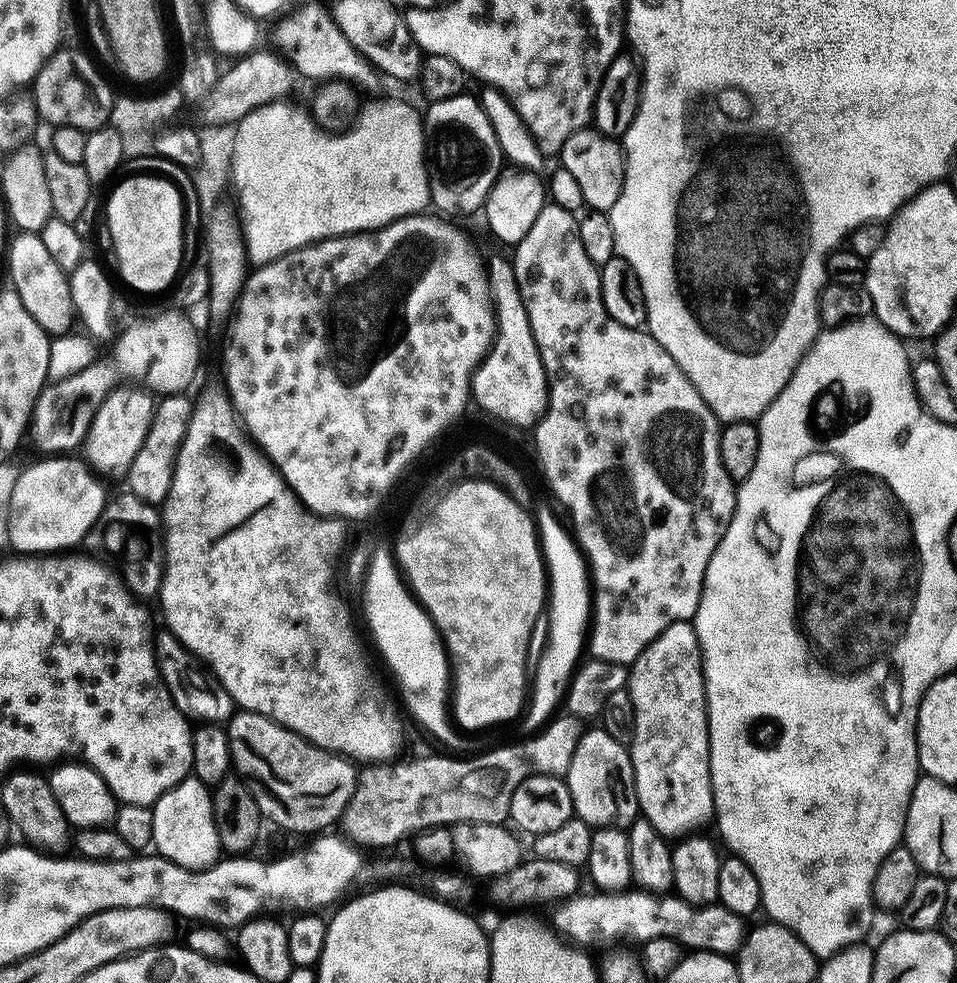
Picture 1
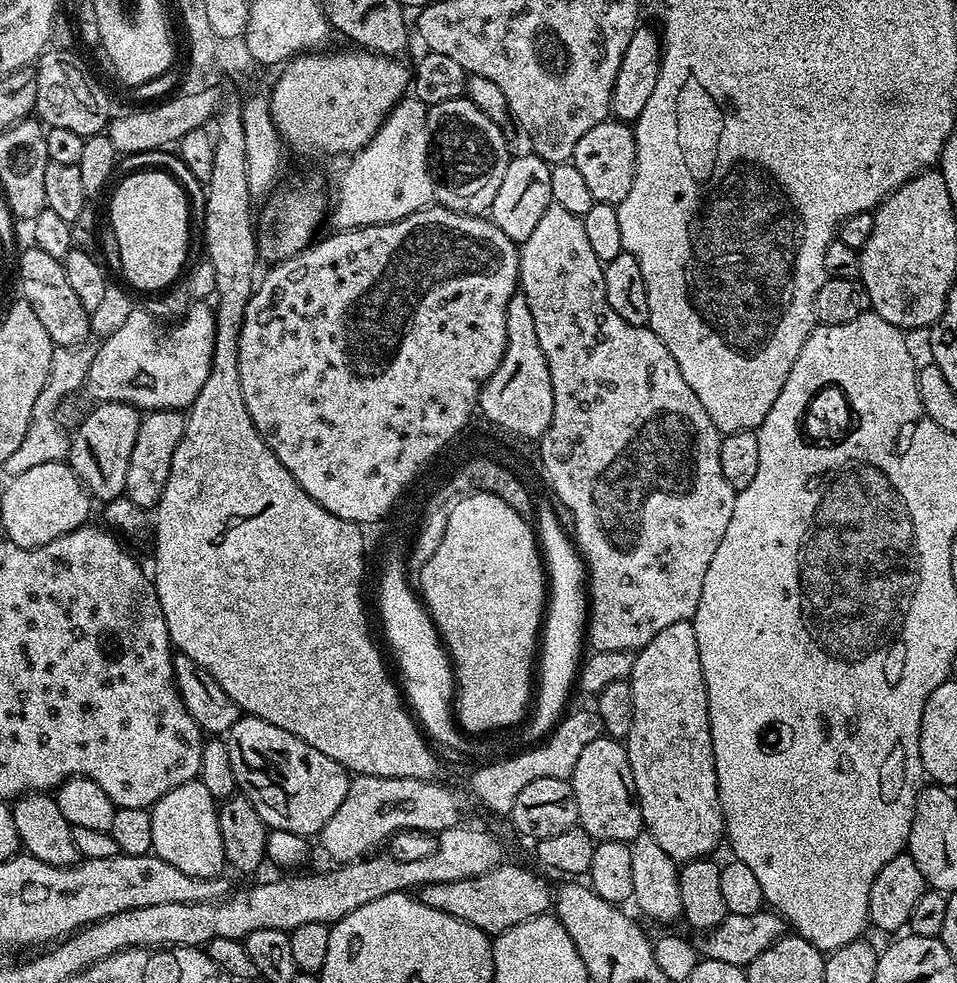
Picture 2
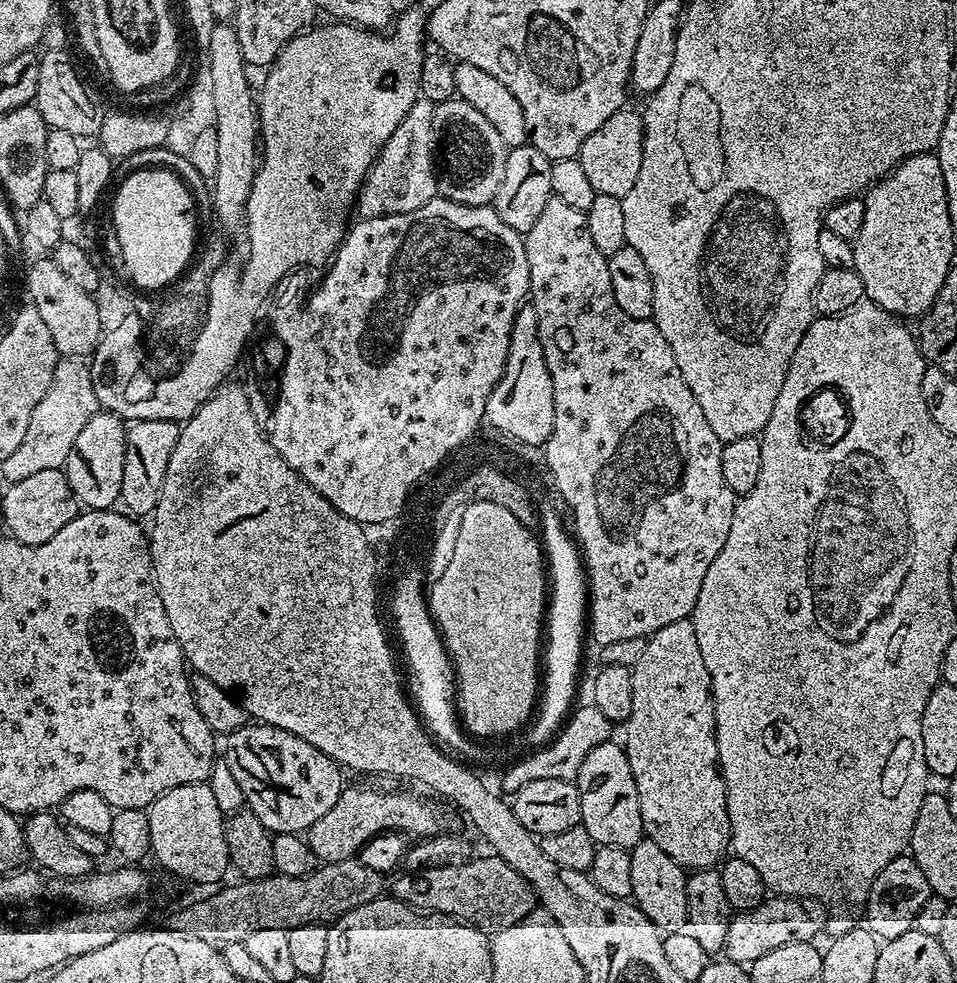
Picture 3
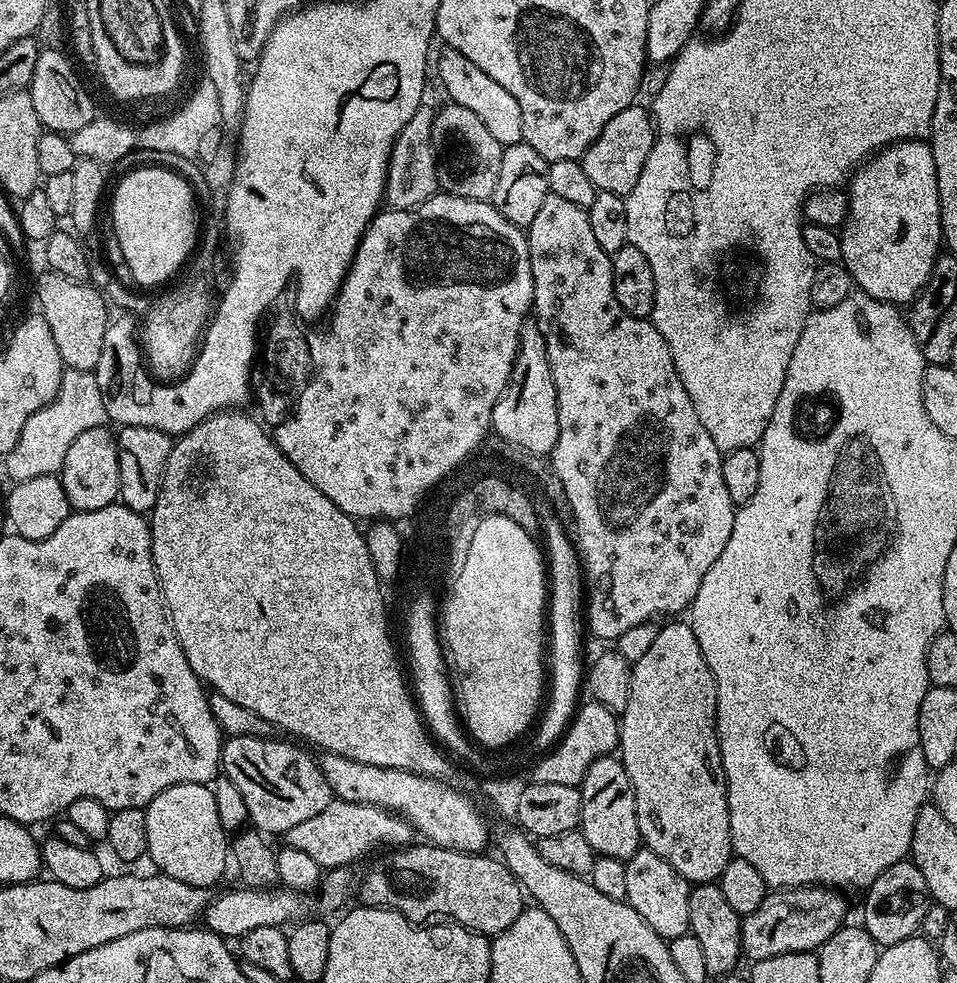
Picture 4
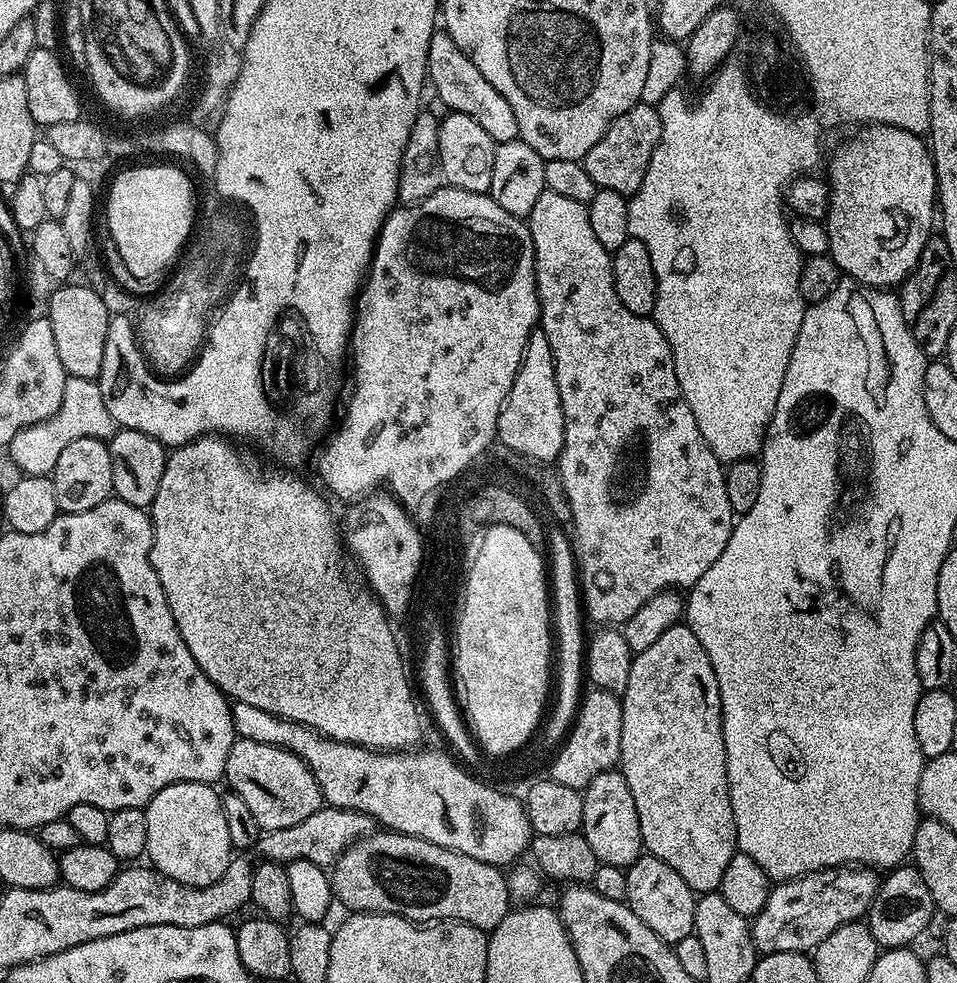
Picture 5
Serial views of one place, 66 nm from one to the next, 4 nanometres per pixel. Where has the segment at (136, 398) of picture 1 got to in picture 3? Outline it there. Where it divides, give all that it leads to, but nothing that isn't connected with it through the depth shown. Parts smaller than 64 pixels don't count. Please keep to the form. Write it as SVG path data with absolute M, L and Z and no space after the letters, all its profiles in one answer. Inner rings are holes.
M115 412L94 414L86 427L74 438L68 460L62 469L77 501L88 510L108 510L120 499L122 466L126 466L126 424Z

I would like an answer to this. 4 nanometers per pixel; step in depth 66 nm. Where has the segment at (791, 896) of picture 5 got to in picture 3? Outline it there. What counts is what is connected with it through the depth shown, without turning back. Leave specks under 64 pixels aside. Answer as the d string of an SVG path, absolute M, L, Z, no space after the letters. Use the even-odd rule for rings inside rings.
M773 895L764 899L757 908L748 912L736 912L728 921L723 955L735 964L750 966L758 958L762 958L762 954L778 950L778 946L803 940L811 941L816 928L808 924L808 912L800 904L803 903L799 899Z

